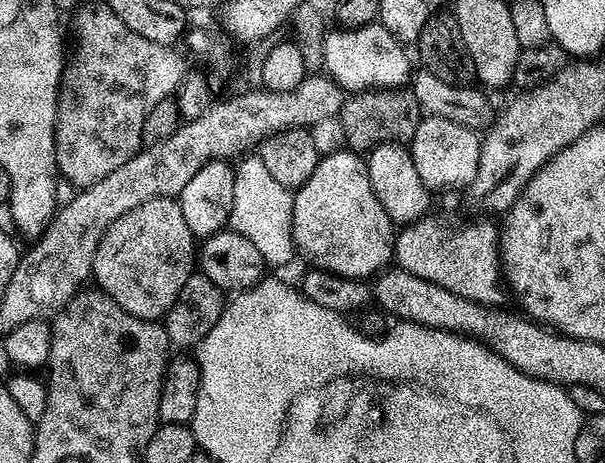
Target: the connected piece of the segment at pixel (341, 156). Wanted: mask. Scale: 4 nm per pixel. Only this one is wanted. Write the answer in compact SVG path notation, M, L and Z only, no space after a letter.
M347 149L321 156L316 169L312 169L312 177L308 177L308 181L304 181L304 185L293 192L293 196L294 246L314 262L311 264L317 270L365 280L367 277L377 276L394 259L396 227L390 222L388 213L384 213L384 205L380 205L372 189L366 159L361 154Z

